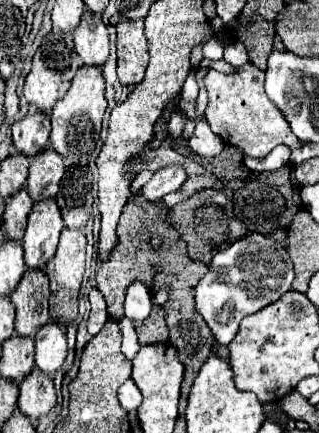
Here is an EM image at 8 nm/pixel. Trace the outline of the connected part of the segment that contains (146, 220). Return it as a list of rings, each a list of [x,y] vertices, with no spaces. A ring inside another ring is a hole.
[[[141,195],[129,197],[129,201],[123,209],[123,215],[119,219],[117,237],[119,237],[119,241],[115,245],[115,253],[107,261],[101,261],[97,267],[97,275],[95,275],[97,287],[107,301],[109,315],[115,315],[115,317],[121,317],[125,287],[131,281],[141,279],[147,283],[147,287],[151,291],[157,291],[161,287],[169,287],[171,297],[163,309],[167,311],[165,319],[167,319],[167,327],[169,327],[169,343],[177,349],[179,361],[185,367],[179,403],[187,405],[187,395],[189,395],[189,389],[193,385],[193,379],[197,377],[201,365],[211,355],[211,349],[215,343],[211,329],[207,327],[203,317],[199,317],[195,313],[195,307],[193,307],[195,305],[193,289],[199,283],[199,279],[203,277],[203,273],[207,273],[207,265],[203,265],[199,261],[191,261],[187,257],[185,243],[181,241],[177,229],[167,223],[167,217],[159,209],[159,203],[149,203]]]

